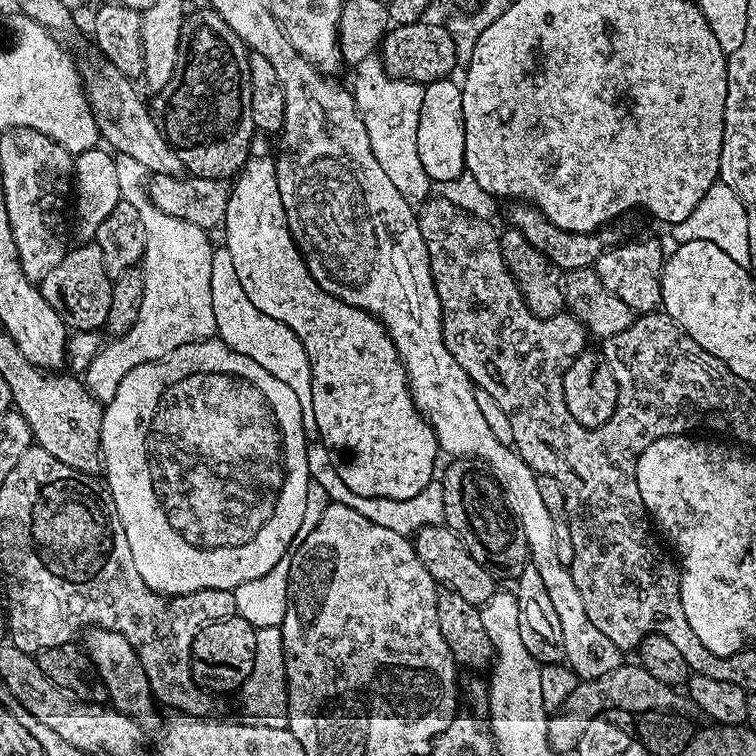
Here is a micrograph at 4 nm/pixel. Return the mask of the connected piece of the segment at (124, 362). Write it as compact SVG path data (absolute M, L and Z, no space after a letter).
M117 155L116 165L120 199L138 210L146 230L142 261L144 289L138 322L134 322L126 334L109 339L82 373L88 393L101 402L110 401L114 394L118 394L118 386L122 386L122 378L126 378L130 370L162 360L175 348L195 340L207 340L216 336L214 302L210 298L210 266L214 244L208 241L209 233L181 218L164 214L152 204L149 189L145 187L150 176L145 172L142 162L129 156Z

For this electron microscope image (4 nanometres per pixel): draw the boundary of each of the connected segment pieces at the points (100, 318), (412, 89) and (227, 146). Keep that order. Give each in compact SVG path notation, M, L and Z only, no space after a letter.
M84 242L76 247L65 252L62 262L39 281L38 287L42 298L54 306L58 318L62 318L69 329L94 332L105 327L106 314L110 314L113 277L108 275L106 262L102 262L102 250L95 242Z
M376 54L356 64L353 72L355 76L350 91L367 128L371 150L378 164L408 204L423 205L429 199L431 192L428 191L433 183L426 170L422 170L422 158L418 158L418 122L422 119L424 85L387 74L381 57Z
M201 6L197 12L189 11L182 22L182 34L178 42L178 62L174 74L170 78L170 82L166 82L166 86L162 86L162 90L155 93L150 100L150 111L154 122L158 126L158 130L166 138L166 142L178 154L178 158L182 158L184 163L184 172L193 176L201 176L206 179L218 179L227 181L229 178L235 177L240 169L244 167L244 163L248 161L248 157L252 150L252 142L254 139L254 127L251 122L250 114L250 62L248 61L250 50L242 42L242 38L238 38L238 34L234 34L234 30L228 25L224 19L216 13L213 8Z

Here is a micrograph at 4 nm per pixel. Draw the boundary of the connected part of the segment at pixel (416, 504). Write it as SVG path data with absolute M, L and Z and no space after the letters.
M312 442L308 445L308 474L311 483L315 487L317 484L328 497L309 494L306 498L306 510L302 513L301 533L314 530L314 526L318 526L318 518L322 518L330 501L350 506L350 510L358 510L358 514L362 514L362 518L370 518L370 522L375 522L377 526L386 526L386 530L394 530L394 534L402 534L409 538L415 537L417 528L440 524L444 519L444 499L442 498L444 482L440 478L433 478L429 481L426 490L414 494L414 498L402 498L401 500L366 498L362 494L354 494L354 490L350 490L350 486L346 486L346 482L342 482L342 478L338 478L338 470L332 461L332 453L322 442Z

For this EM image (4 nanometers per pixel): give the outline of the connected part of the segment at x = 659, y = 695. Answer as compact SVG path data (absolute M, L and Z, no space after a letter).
M621 663L619 668L610 670L610 674L602 674L602 678L593 680L580 680L576 685L574 694L562 702L562 706L548 716L548 744L557 754L575 753L578 742L582 742L582 733L586 725L593 718L598 718L602 710L617 708L626 710L633 714L641 712L675 712L677 714L687 713L690 708L690 701L687 695L680 696L675 687L670 684L658 682L658 678L641 668L639 663Z

